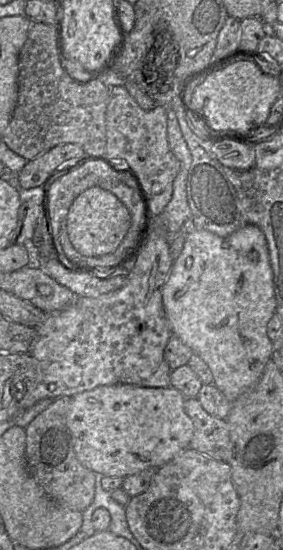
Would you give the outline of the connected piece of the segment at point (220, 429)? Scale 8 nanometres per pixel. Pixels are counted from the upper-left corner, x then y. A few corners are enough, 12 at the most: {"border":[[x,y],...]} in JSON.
{"border":[[197,397],[184,409],[194,424],[189,447],[229,463],[226,419],[207,413]]}

